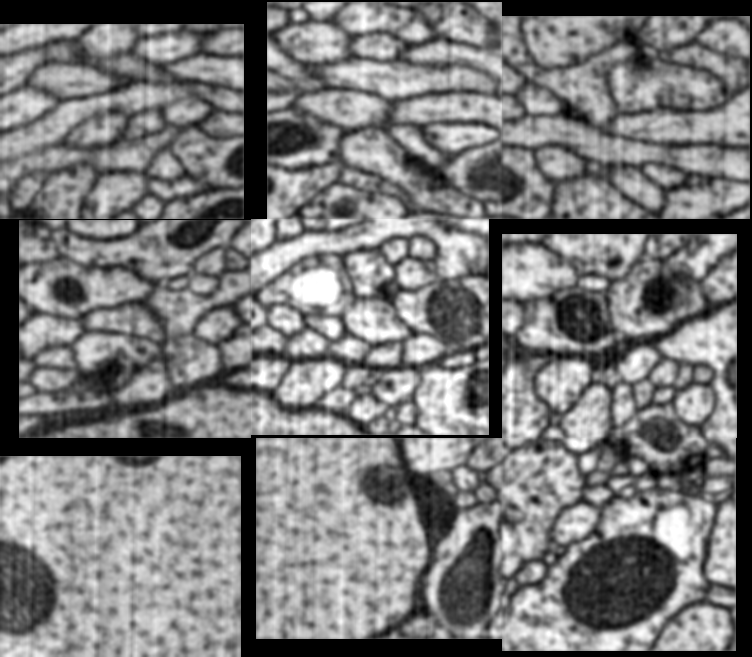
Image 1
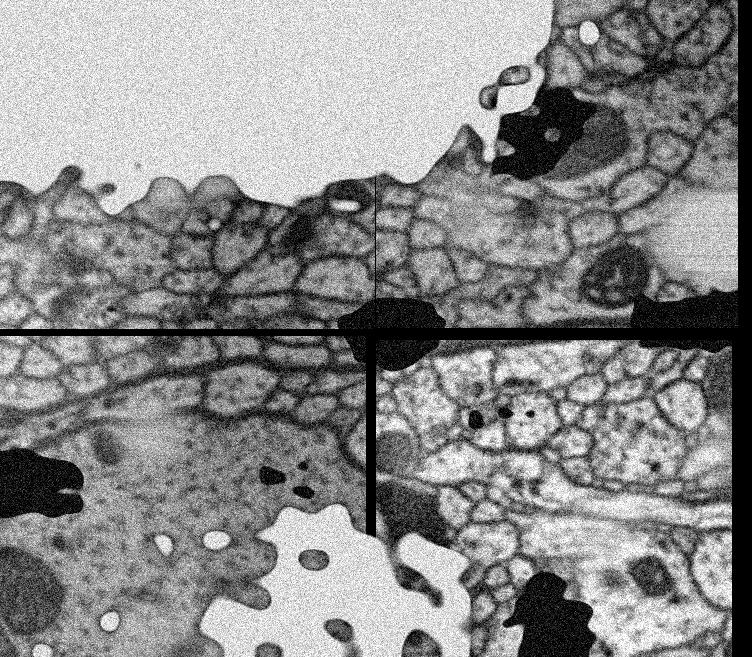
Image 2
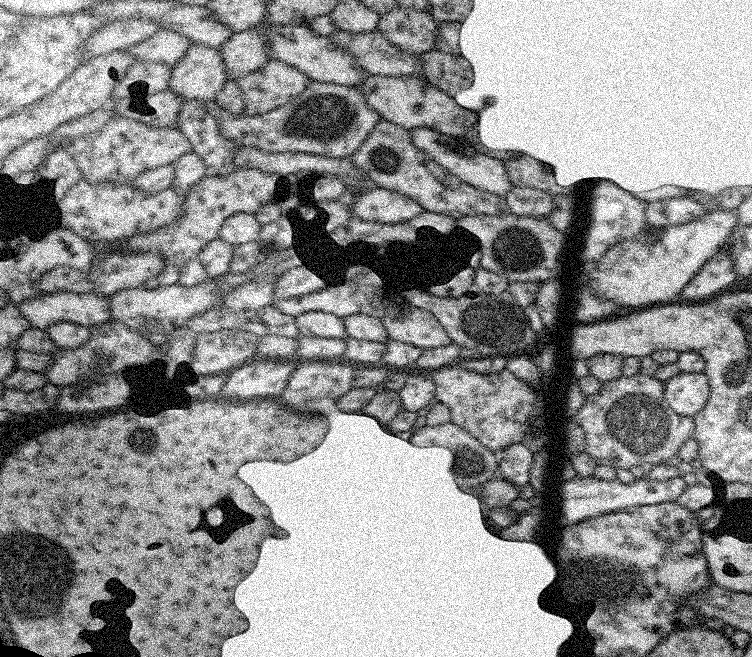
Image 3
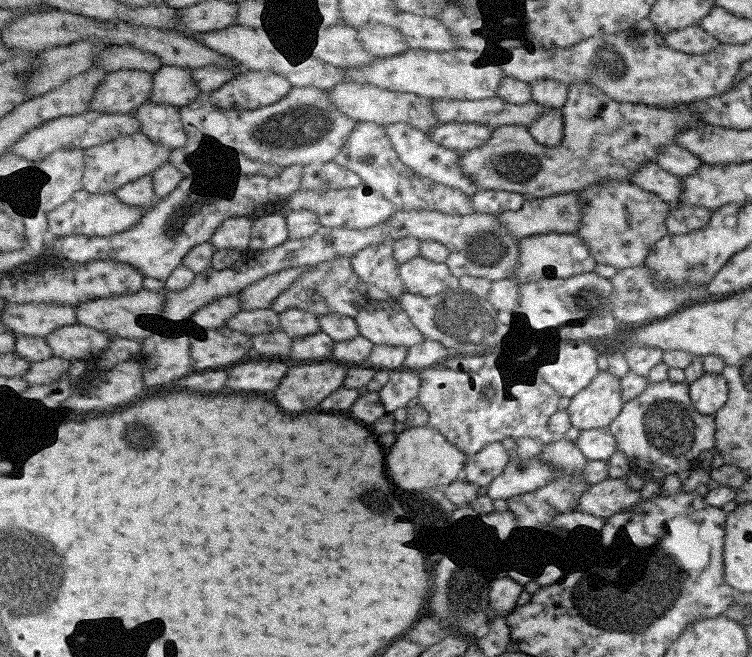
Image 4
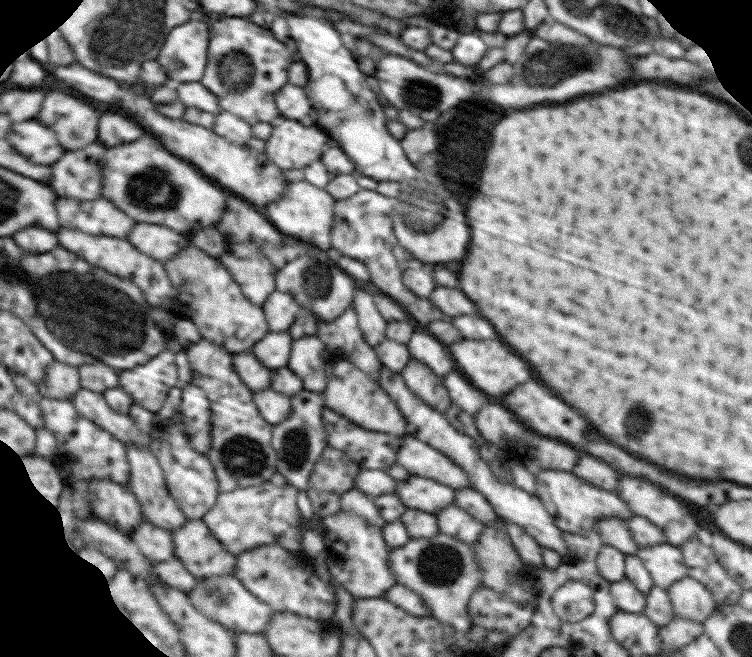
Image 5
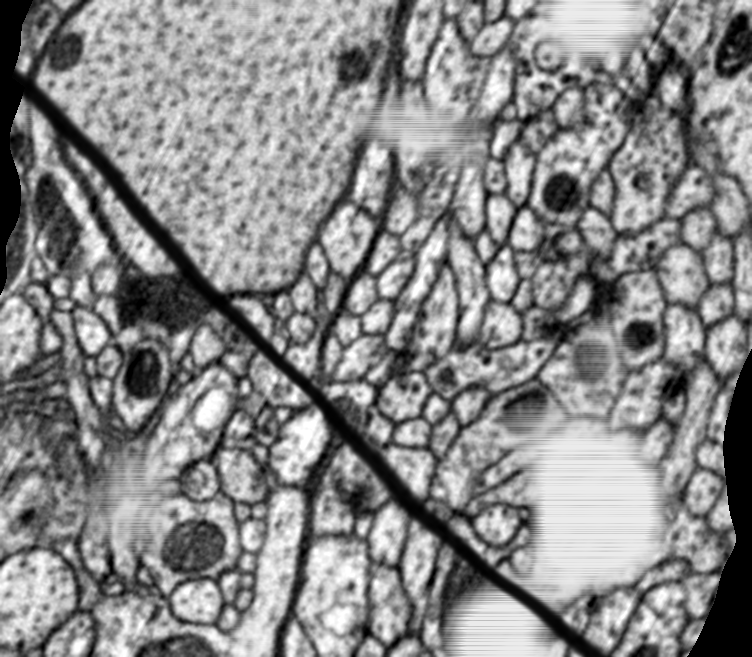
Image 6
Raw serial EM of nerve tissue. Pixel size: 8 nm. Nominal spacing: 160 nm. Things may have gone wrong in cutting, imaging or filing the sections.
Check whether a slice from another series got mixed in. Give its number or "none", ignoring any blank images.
none

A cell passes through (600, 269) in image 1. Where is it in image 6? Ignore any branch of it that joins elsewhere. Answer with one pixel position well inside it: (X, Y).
(389, 615)

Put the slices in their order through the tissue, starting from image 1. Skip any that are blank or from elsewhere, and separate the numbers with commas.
1, 4, 3, 6, 5, 2

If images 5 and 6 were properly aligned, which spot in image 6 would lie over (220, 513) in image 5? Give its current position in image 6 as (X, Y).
(596, 416)

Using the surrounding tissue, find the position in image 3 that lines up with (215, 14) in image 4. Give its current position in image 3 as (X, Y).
(222, 15)

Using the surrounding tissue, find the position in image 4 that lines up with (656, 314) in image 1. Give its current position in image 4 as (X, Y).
(672, 299)

